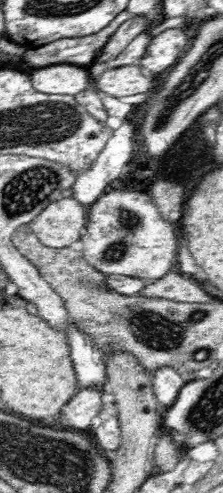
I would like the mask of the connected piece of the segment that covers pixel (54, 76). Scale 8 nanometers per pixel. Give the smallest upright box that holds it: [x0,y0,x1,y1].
[30,63,91,98]

